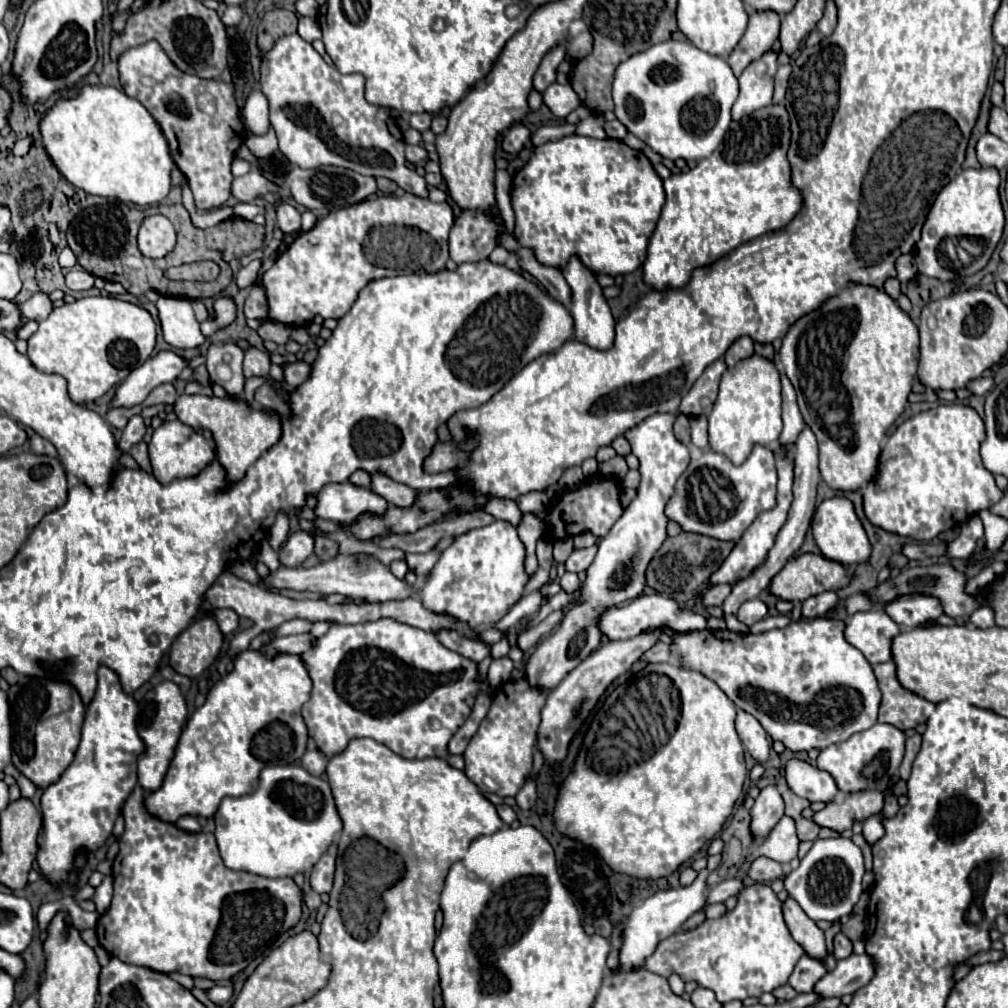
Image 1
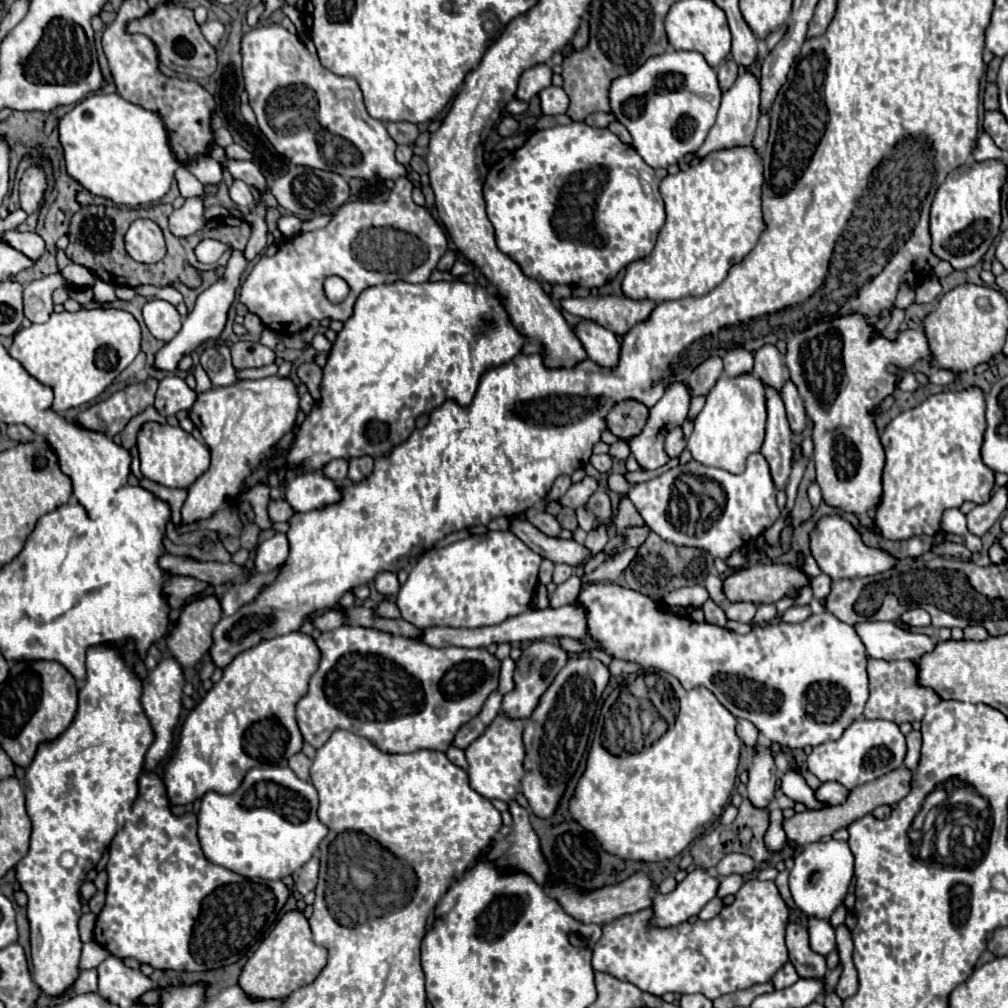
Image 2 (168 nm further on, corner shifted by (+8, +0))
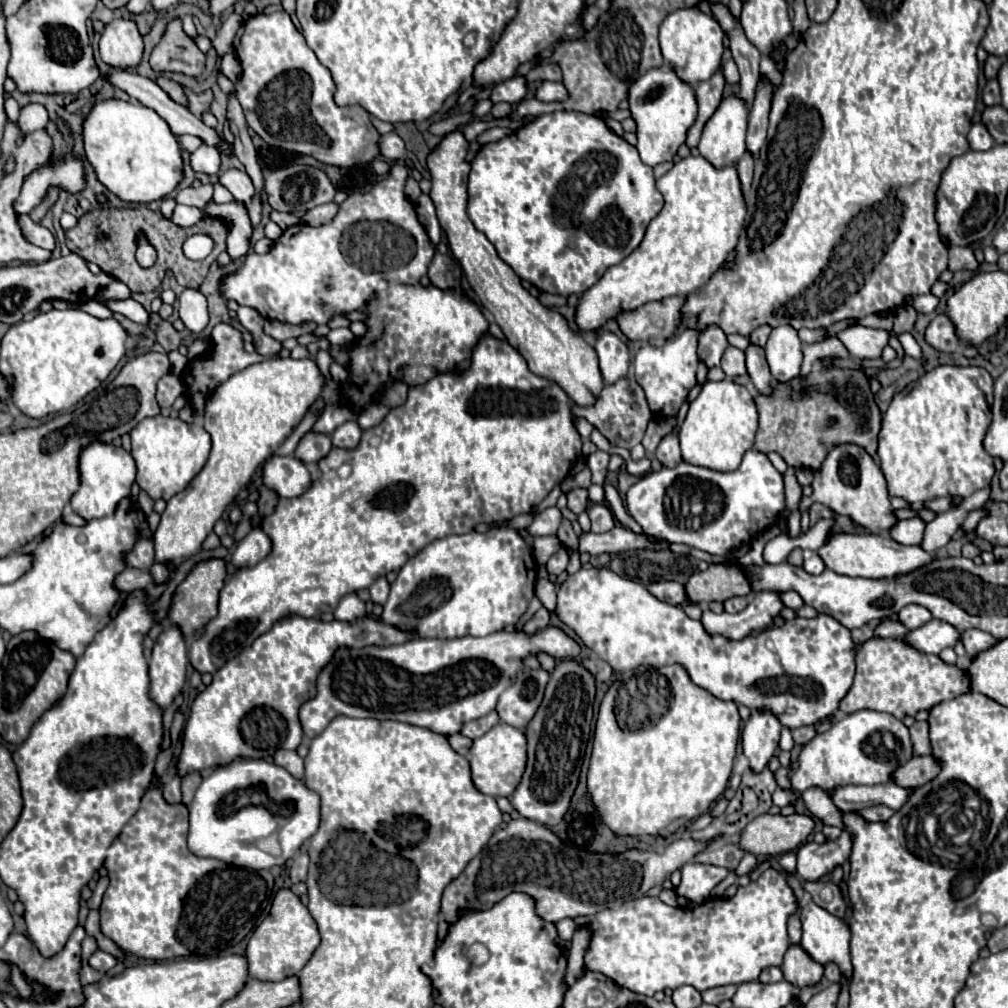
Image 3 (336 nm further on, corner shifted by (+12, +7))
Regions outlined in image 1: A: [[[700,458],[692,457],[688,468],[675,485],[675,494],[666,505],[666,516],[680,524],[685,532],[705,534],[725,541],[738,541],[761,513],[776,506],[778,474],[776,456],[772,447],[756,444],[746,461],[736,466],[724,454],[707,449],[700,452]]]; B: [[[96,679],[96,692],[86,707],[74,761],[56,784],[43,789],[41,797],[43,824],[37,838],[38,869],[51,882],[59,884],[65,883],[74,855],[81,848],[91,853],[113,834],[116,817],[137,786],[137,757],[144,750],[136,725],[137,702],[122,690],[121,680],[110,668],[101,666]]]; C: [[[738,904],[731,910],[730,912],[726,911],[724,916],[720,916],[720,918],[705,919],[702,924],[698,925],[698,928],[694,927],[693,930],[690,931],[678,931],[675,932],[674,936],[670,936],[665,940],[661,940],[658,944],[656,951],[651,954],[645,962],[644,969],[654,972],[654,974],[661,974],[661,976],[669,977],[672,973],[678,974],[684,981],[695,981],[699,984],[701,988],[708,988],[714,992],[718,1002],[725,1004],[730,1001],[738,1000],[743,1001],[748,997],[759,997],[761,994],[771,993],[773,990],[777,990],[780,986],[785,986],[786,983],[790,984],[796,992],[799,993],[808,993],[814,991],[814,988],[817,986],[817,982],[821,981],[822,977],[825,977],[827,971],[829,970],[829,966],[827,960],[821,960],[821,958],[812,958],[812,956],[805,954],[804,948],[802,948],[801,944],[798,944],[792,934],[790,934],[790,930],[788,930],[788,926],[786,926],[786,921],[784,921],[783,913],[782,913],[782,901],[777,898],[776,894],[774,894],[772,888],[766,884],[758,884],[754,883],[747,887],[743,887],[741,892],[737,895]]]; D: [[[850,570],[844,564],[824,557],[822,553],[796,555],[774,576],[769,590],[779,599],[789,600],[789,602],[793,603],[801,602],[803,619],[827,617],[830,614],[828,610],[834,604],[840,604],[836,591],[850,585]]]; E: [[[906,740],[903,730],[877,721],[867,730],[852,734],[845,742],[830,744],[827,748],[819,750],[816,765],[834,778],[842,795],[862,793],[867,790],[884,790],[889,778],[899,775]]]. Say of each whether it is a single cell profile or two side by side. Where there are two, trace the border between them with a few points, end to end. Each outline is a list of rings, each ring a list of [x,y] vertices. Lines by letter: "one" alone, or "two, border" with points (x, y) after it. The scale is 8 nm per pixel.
A: one
B: one
C: two, border (804, 953), (795, 963), (787, 982)
D: two, border (835, 592), (833, 590), (824, 591), (812, 595), (801, 602)
E: one

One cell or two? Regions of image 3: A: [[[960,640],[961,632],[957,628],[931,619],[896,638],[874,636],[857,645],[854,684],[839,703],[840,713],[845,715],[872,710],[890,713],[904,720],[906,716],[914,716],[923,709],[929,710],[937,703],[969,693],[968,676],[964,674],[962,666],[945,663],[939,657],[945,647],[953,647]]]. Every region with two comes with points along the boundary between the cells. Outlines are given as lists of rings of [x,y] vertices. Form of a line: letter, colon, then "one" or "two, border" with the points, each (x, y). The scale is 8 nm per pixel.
A: two, border (897, 637), (920, 652), (938, 655)

